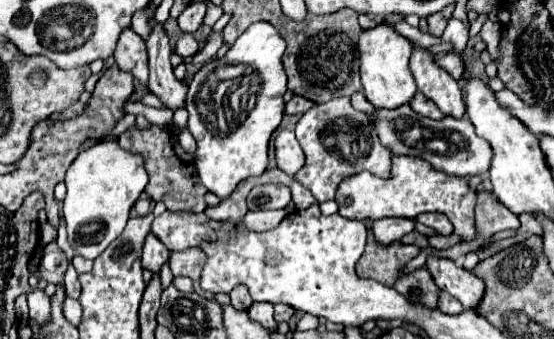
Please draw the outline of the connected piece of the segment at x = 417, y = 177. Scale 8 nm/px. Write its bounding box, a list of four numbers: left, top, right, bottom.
[336,157,476,243]

